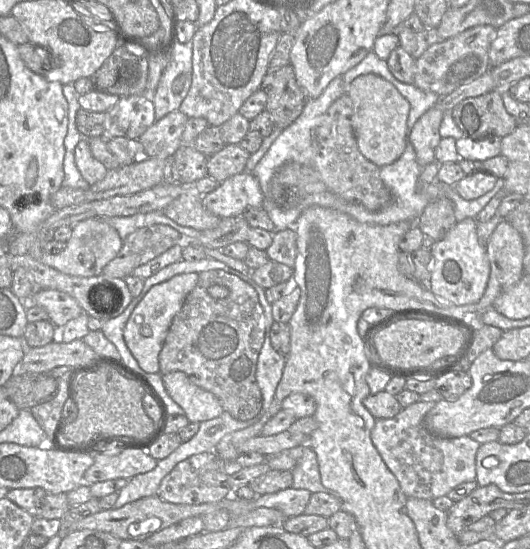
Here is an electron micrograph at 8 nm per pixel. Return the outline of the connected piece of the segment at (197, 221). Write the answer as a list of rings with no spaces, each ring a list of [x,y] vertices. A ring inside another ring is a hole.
[[[185,192],[172,201],[162,212],[177,224],[198,231],[214,228],[221,220],[205,209],[202,204],[202,195],[198,192]]]

